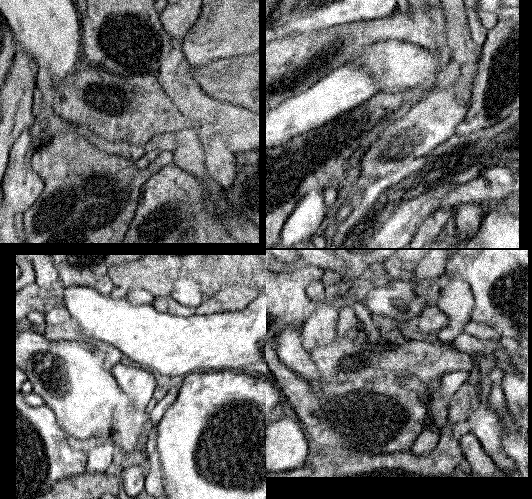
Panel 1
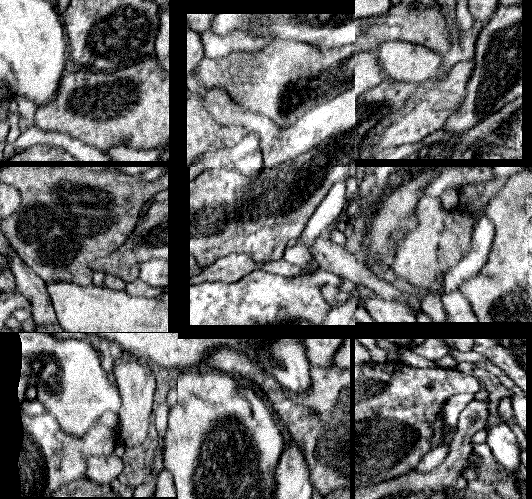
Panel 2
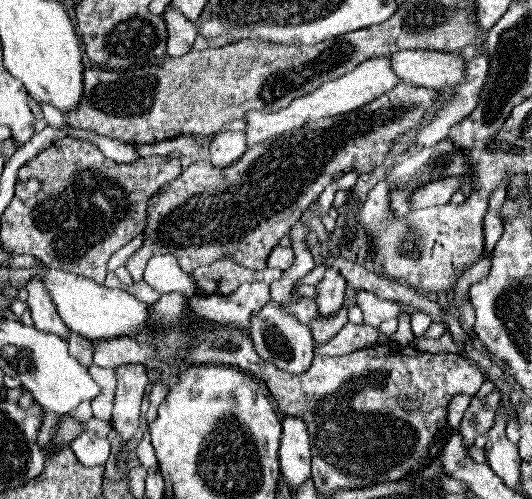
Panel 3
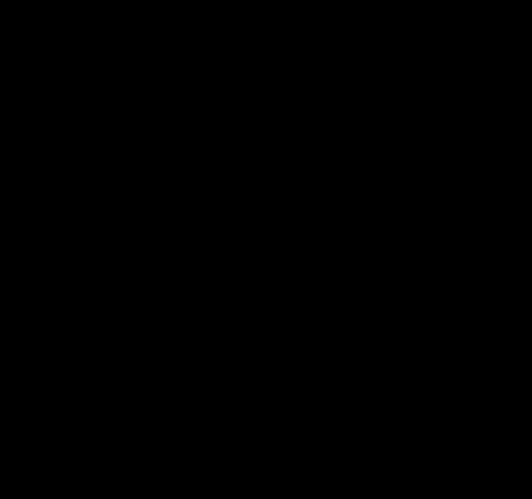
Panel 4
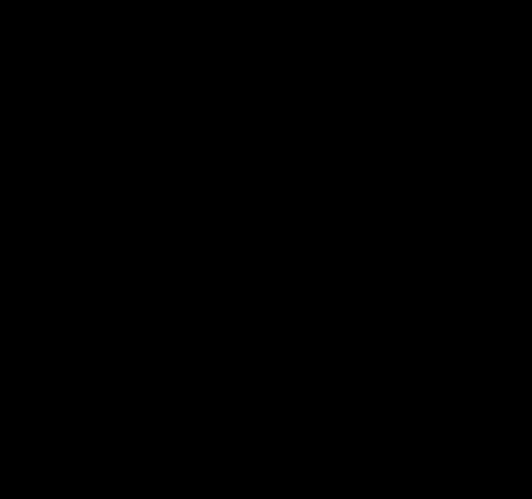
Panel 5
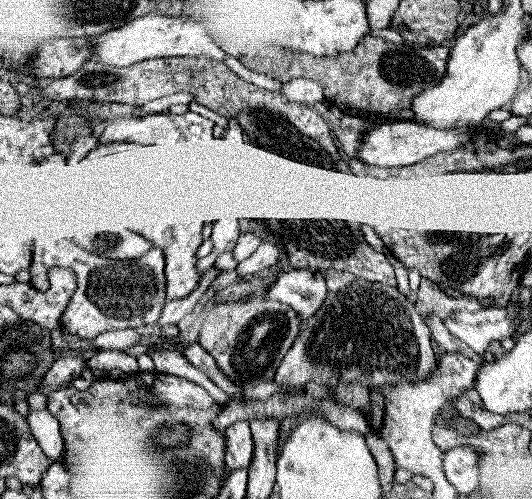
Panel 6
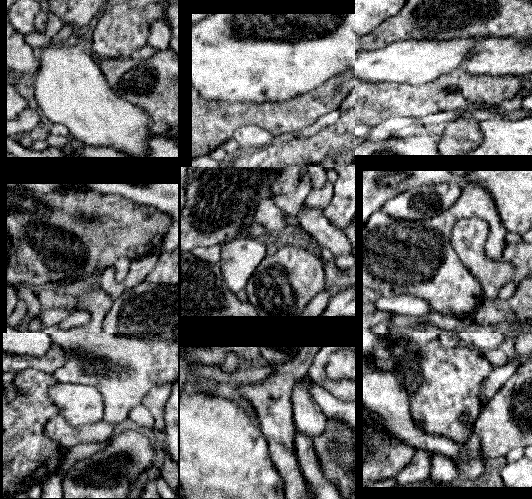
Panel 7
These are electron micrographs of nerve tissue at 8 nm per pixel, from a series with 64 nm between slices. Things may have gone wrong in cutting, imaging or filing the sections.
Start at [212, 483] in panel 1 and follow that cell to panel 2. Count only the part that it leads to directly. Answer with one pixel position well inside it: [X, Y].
[214, 453]

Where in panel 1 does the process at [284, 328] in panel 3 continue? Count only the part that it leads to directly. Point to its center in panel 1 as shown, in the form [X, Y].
[290, 354]

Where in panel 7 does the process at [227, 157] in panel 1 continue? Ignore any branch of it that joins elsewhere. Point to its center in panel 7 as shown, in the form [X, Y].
[253, 137]

